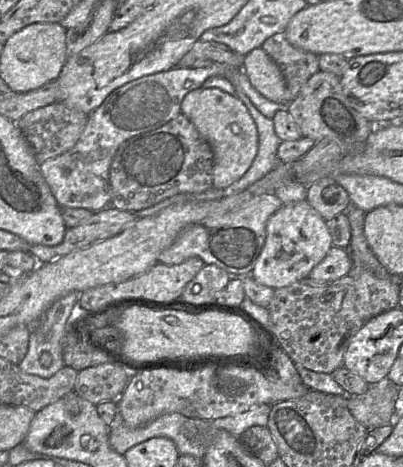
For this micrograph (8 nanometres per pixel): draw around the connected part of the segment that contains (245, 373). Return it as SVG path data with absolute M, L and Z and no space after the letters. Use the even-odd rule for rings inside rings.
M206 367L194 372L154 369L139 371L131 377L115 402L125 425L139 428L169 413L201 420L224 418L260 404L274 405L298 399L309 390L303 383L286 384L279 379L268 378L263 370L250 367Z

